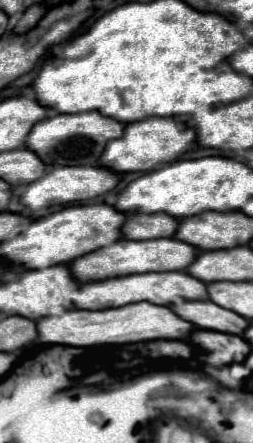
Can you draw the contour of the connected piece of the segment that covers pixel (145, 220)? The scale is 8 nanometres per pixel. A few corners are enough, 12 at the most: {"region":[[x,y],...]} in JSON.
{"region":[[128,215],[124,239],[172,237],[170,215]]}

